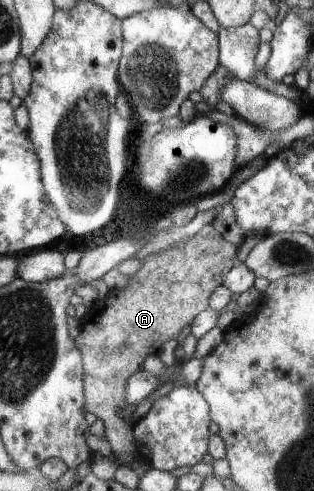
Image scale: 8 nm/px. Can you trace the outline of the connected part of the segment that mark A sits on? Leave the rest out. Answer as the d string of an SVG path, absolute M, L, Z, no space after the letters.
M207 224L200 229L191 240L180 248L171 248L148 255L142 261L141 269L130 276L131 281L126 288L113 288L98 300L94 308L81 319L80 333L77 343L84 353L84 371L86 387L86 411L94 413L99 420L104 421L107 441L110 443L112 455L115 455L123 465L132 464L140 457L131 427L121 419L121 409L126 407L126 386L128 379L136 374L148 355L158 354L165 341L179 341L182 331L191 326L193 321L204 310L209 308L210 299L215 291L224 283L225 275L237 264L237 247L225 241L213 225Z

